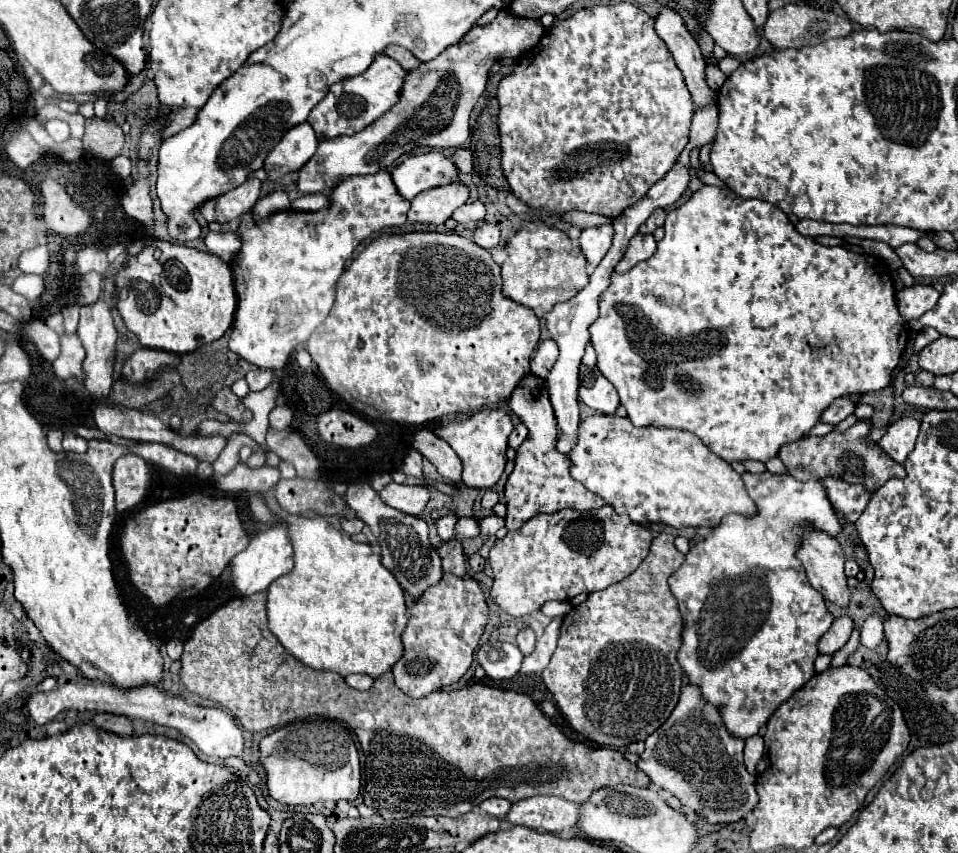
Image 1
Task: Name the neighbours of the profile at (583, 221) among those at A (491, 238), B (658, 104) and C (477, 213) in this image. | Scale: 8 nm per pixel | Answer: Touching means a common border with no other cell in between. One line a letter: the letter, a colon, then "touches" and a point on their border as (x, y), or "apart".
A: apart
B: touches (589, 212)
C: apart

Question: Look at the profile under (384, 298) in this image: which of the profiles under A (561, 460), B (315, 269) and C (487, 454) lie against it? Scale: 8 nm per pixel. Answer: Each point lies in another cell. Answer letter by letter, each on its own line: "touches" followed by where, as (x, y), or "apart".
A: touches (516, 385)
B: touches (332, 303)
C: touches (484, 407)

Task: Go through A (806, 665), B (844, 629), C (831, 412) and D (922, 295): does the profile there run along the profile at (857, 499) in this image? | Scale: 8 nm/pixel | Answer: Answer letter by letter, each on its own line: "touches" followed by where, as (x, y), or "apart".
A: touches (830, 502)
B: apart
C: apart
D: apart

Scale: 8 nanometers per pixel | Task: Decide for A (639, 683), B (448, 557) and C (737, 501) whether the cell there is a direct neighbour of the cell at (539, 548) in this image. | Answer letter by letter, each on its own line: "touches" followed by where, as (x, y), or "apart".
A: touches (630, 573)
B: apart
C: touches (624, 516)

